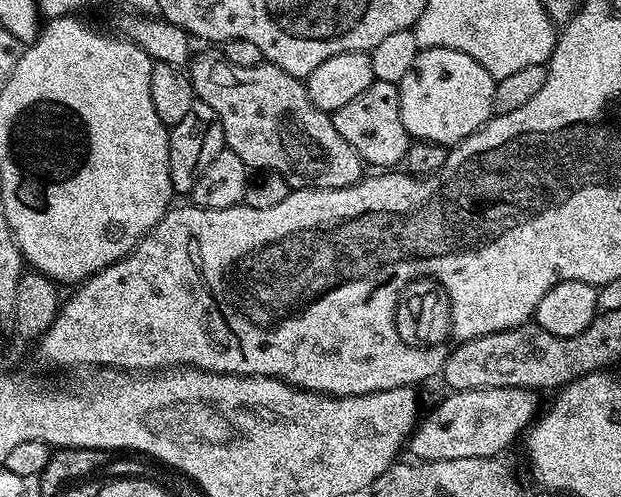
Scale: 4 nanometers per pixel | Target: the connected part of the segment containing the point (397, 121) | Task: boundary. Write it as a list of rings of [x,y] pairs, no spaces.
[[[375,80],[370,87],[366,87],[366,91],[362,91],[362,95],[357,95],[351,103],[338,107],[338,111],[330,116],[334,131],[342,135],[342,139],[364,160],[365,166],[377,165],[377,170],[388,171],[405,160],[410,138],[406,127],[402,127],[399,85]]]

